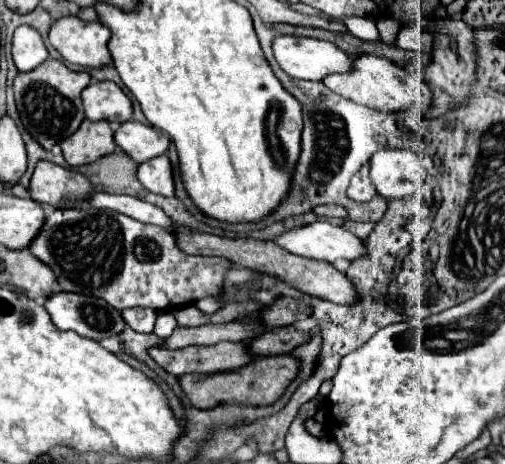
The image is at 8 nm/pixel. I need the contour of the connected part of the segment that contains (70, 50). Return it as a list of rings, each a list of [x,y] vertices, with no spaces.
[[[62,16],[54,20],[48,40],[62,58],[76,66],[100,68],[110,64],[106,48],[110,30],[100,22],[84,22],[78,16]]]

